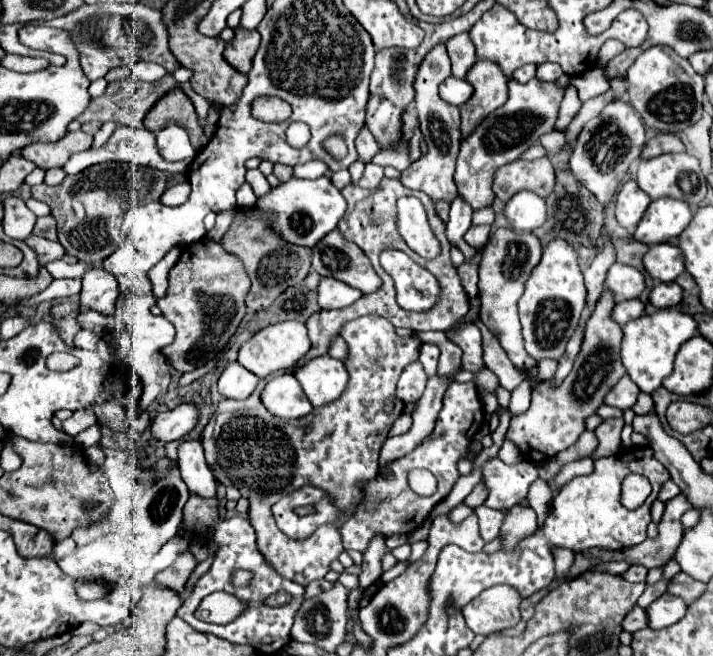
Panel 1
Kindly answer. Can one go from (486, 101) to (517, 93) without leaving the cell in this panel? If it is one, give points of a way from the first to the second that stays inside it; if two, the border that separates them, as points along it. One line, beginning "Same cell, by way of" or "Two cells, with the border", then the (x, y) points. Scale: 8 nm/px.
Two cells, with the border (461, 139), (471, 136), (472, 132), (482, 123), (484, 118), (487, 118), (494, 110), (497, 110), (506, 103), (508, 79)

